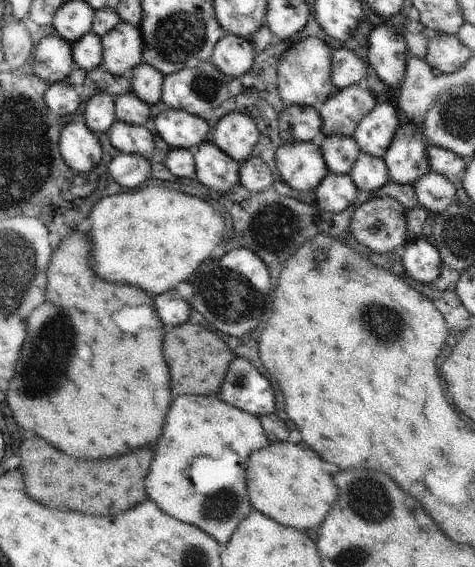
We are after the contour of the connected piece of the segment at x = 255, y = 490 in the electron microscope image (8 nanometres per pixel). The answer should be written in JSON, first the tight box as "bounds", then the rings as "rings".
{"bounds":[246,441,339,532],"rings":[[[287,441],[270,444],[252,453],[247,461],[246,476],[247,495],[254,509],[281,525],[302,532],[307,529],[317,530],[339,497],[339,489],[331,475],[325,473],[319,455]]]}

